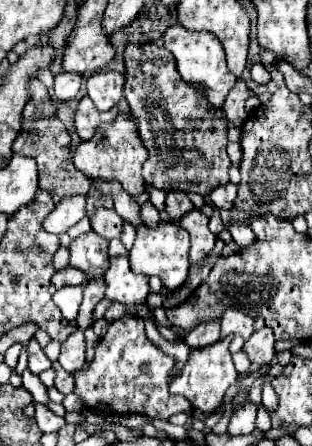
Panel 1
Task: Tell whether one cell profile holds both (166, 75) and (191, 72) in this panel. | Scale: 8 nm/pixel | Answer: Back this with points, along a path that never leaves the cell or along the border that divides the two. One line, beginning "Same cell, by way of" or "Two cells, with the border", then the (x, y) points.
Two cells, with the border (161, 43), (176, 60), (177, 70), (180, 72), (181, 78), (186, 83), (193, 83), (195, 86), (198, 86), (204, 92), (205, 98), (213, 106)

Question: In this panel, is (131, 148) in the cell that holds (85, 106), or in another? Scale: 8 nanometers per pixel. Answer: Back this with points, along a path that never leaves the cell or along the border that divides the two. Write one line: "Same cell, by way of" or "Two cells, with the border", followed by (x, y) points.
Two cells, with the border (82, 142), (91, 142), (104, 125), (111, 125), (115, 122), (119, 113)

